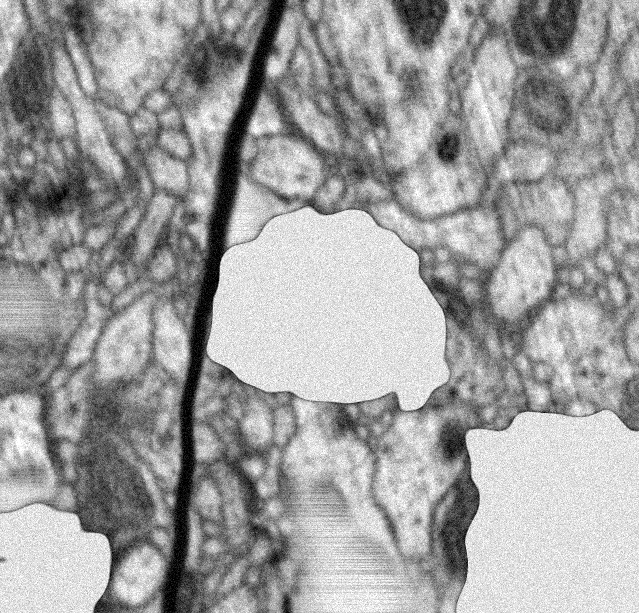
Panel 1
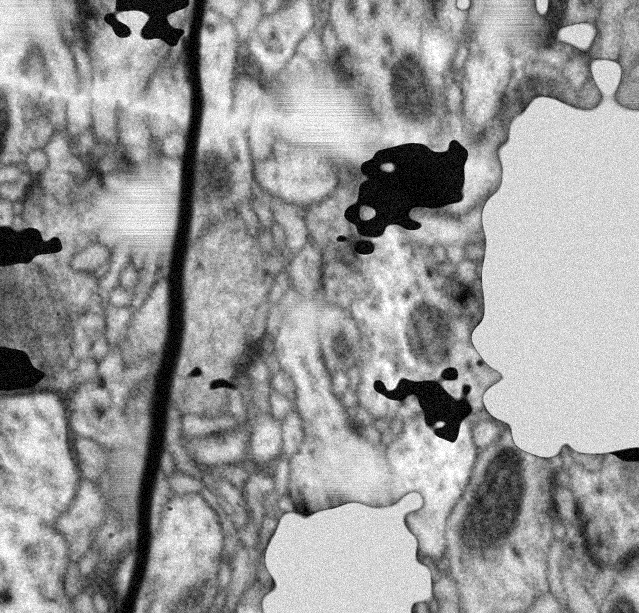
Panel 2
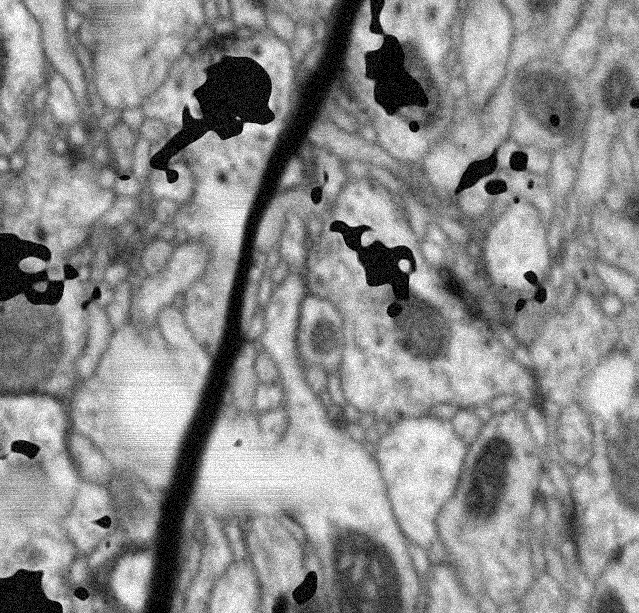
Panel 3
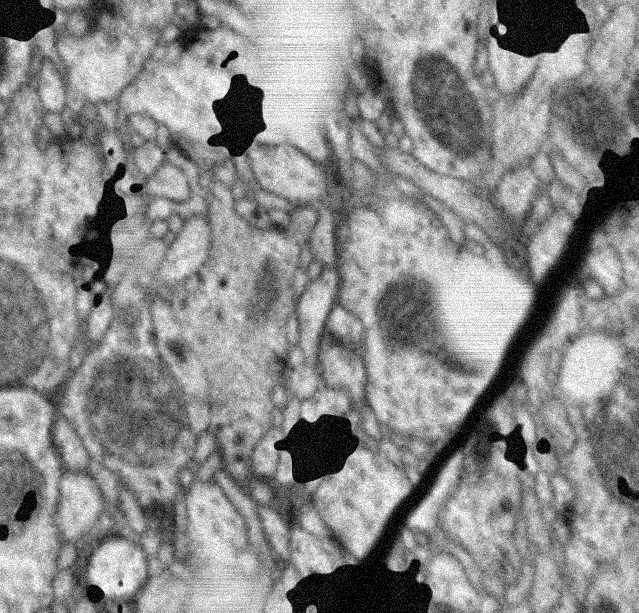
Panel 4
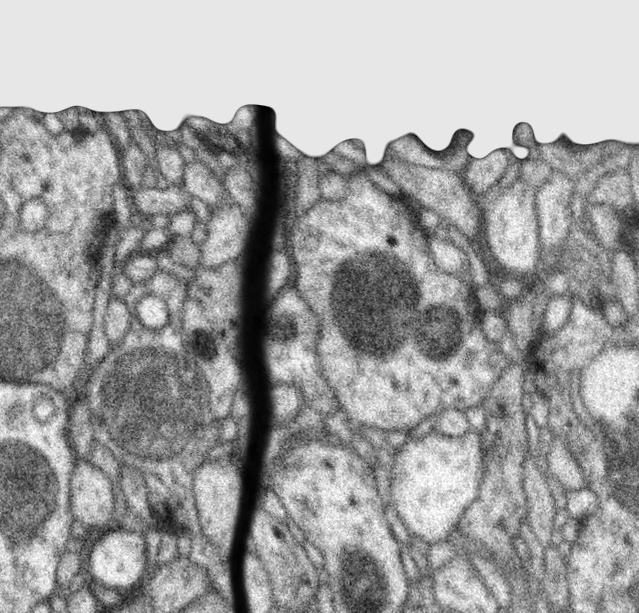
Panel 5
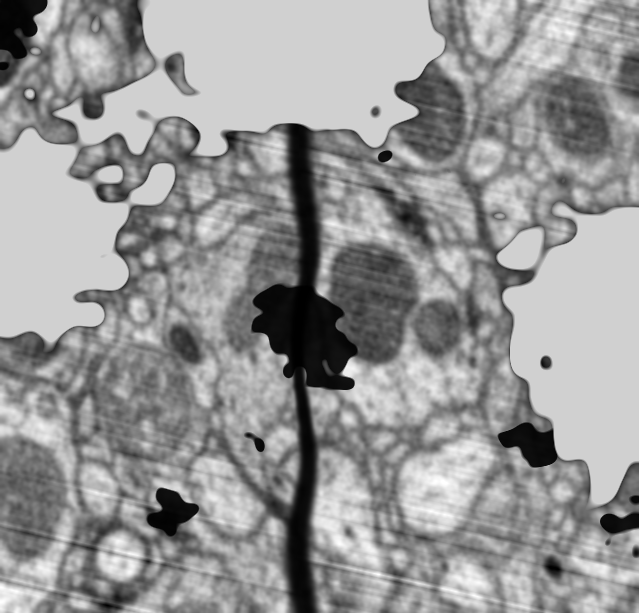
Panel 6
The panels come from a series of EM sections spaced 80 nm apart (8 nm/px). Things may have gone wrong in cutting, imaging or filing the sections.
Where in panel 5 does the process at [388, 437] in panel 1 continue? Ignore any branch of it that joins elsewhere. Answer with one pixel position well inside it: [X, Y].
[435, 476]

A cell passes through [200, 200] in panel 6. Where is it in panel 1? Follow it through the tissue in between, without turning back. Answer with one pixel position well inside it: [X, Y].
[168, 174]

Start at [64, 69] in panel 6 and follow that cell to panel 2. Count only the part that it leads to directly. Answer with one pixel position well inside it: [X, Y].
[78, 109]

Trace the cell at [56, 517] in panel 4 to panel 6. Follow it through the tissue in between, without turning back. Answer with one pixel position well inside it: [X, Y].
[99, 494]

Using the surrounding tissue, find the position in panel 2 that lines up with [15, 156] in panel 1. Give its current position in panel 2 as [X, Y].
[29, 158]

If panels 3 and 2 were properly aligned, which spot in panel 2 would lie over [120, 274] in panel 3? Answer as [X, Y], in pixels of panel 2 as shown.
[140, 274]

